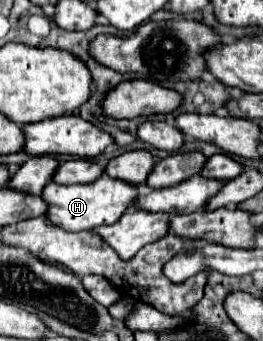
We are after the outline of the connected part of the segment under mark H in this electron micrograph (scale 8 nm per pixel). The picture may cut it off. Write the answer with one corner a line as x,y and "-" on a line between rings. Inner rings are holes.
102,175
98,181
88,185
60,185
52,181
42,193
42,199
48,203
48,219
66,231
84,231
100,225
112,225
124,215
128,207
134,205
136,197
138,185
130,185
128,181
120,179
116,181
108,175

